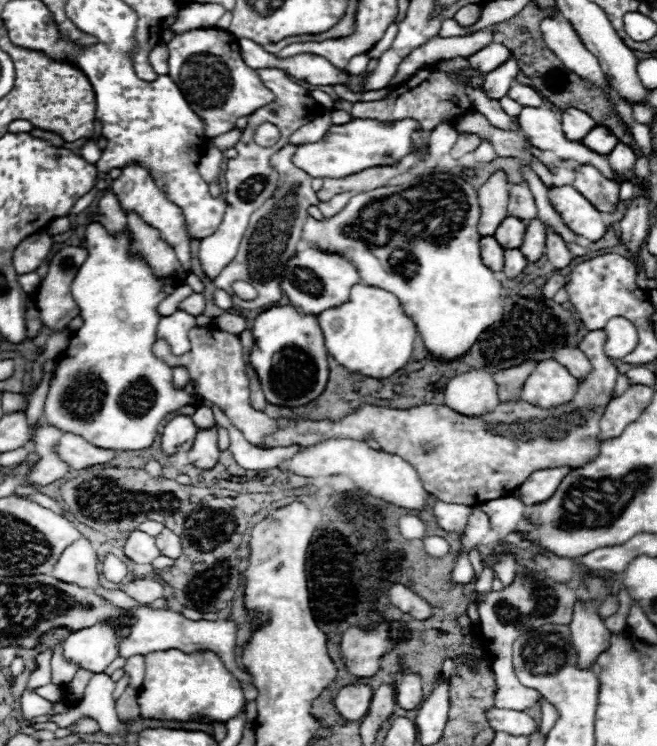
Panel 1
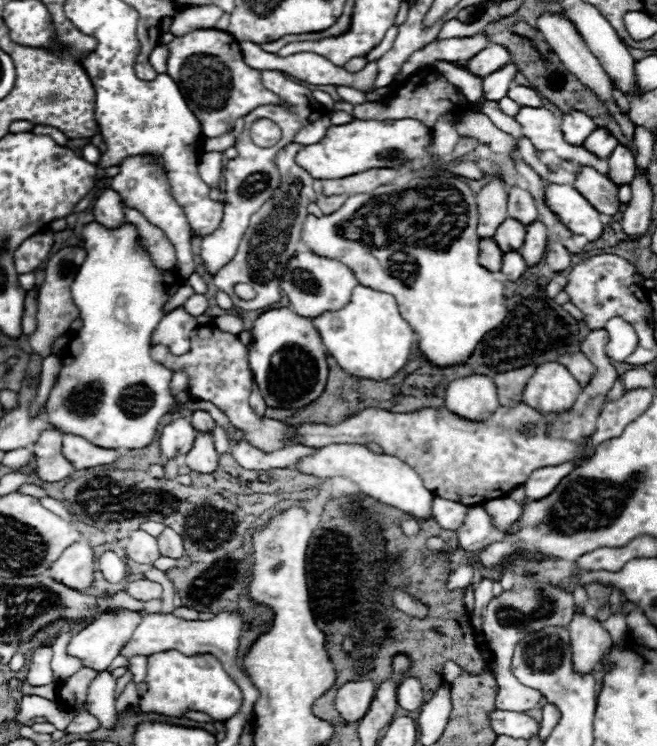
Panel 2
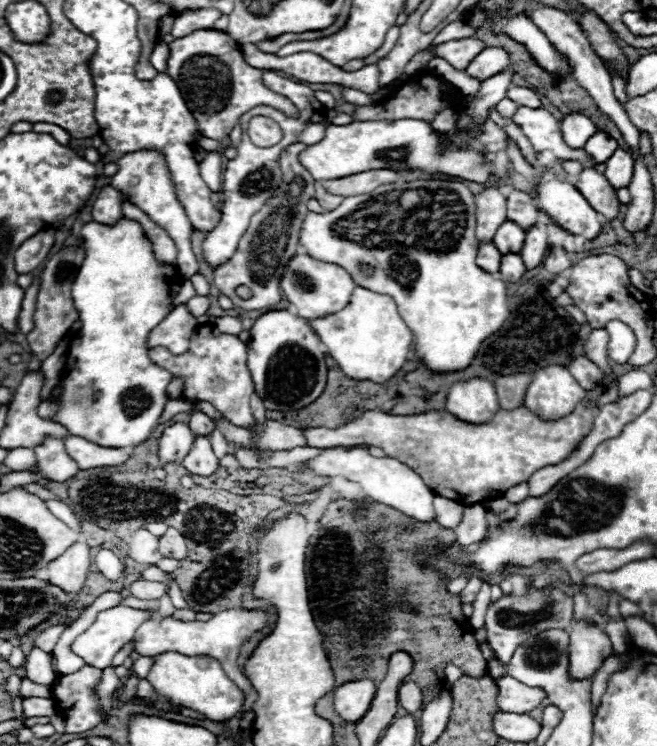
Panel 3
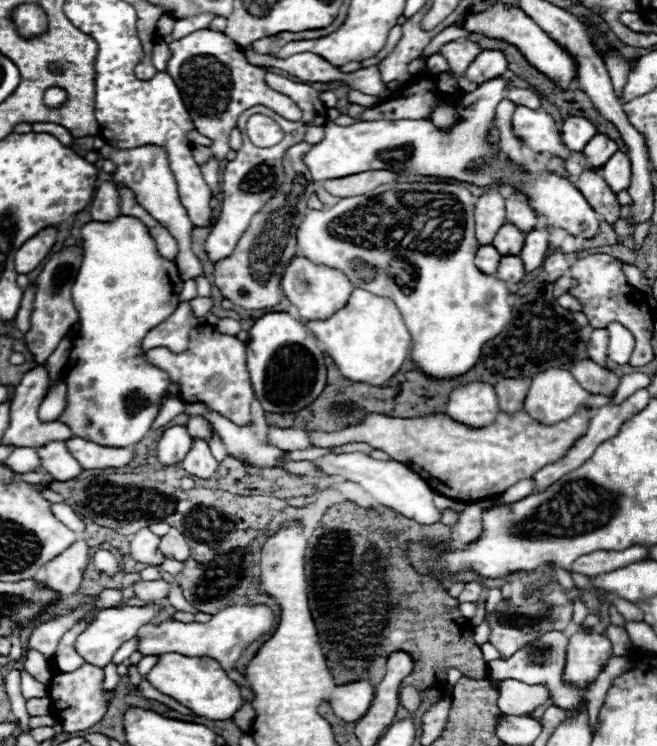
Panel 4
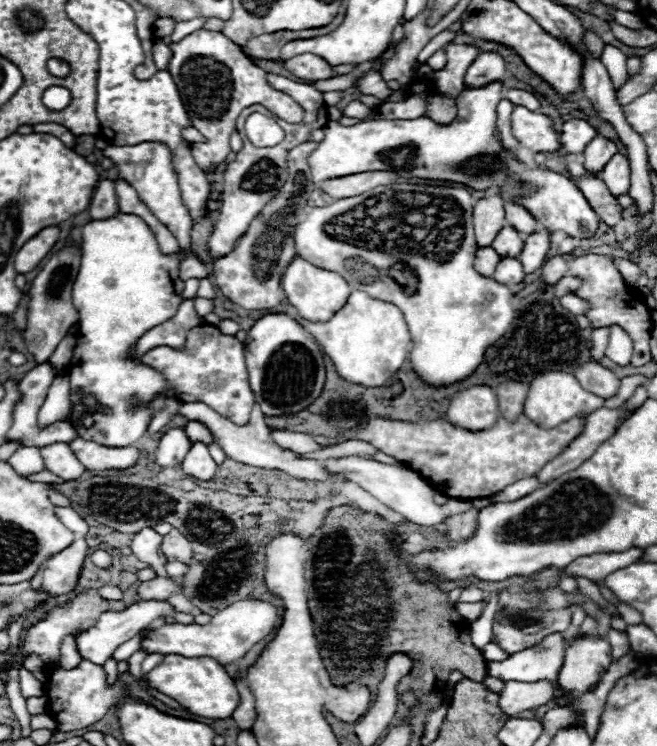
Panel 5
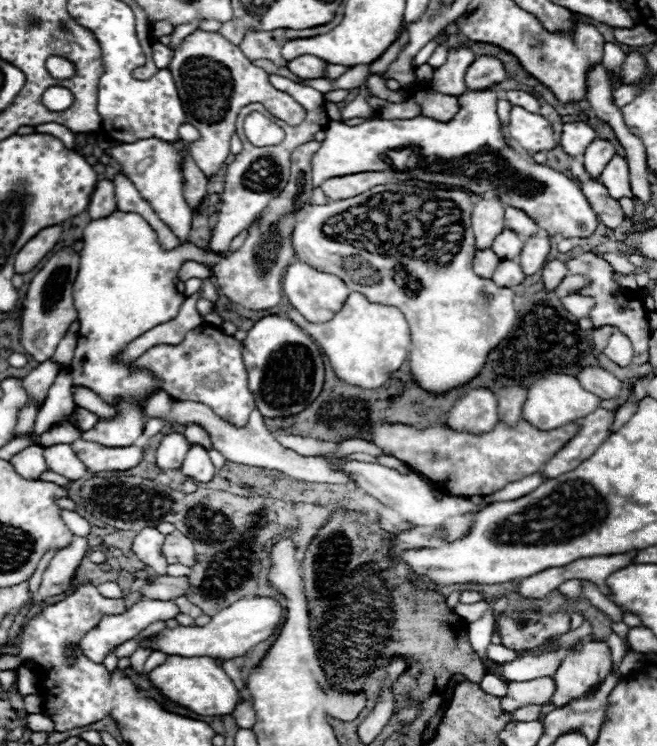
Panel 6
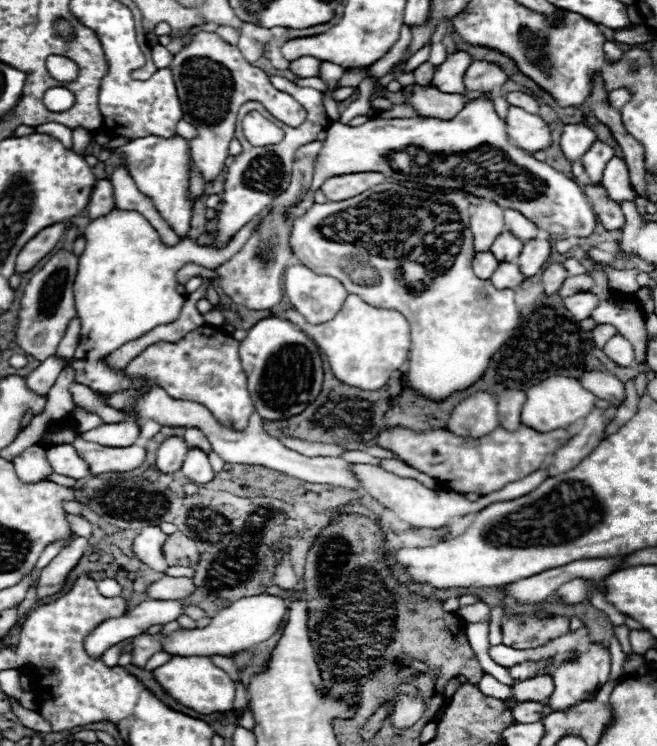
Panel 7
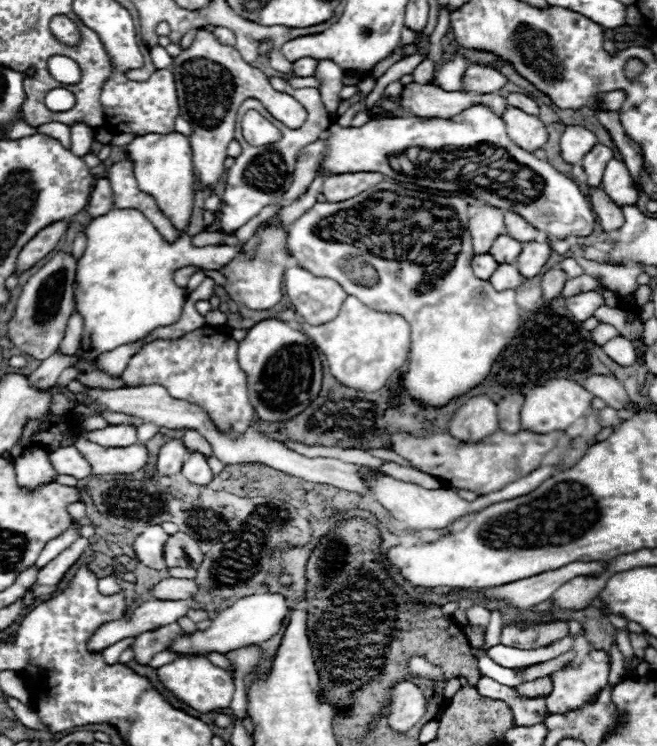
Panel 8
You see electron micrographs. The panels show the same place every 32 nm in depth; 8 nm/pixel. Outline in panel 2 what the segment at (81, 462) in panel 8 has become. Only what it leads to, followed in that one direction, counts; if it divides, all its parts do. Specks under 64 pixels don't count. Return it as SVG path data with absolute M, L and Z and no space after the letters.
M42 432L38 444L34 446L34 453L38 456L34 476L42 482L60 482L66 480L76 468L70 460L64 458L60 452L62 448L62 434L58 432Z

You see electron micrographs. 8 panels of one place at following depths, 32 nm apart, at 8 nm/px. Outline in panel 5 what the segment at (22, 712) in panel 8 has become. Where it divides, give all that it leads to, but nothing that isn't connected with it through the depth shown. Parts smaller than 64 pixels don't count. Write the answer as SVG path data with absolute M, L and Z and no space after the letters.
M36 714L36 716L31 716L30 718L30 726L32 726L32 730L42 730L42 728L54 730L56 722L46 714Z

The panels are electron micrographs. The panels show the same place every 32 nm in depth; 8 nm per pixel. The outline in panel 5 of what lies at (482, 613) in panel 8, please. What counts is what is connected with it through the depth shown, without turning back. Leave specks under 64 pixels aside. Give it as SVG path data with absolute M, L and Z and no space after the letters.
M484 601L476 603L461 603L457 602L455 608L457 612L470 622L473 622L479 618L484 610Z

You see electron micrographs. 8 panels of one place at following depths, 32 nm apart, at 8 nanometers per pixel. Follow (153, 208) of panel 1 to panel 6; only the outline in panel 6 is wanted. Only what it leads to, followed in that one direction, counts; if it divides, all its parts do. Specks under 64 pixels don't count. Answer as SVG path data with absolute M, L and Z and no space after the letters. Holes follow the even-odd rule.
M146 138L146 140L114 146L114 148L106 150L110 156L114 156L120 162L122 172L126 176L130 176L130 180L134 182L138 192L142 192L142 196L150 202L150 206L156 210L156 214L166 224L170 224L172 232L180 238L180 242L188 240L188 232L190 232L190 224L192 224L192 208L184 200L184 174L182 174L182 170L178 170L178 158L176 158L178 156L176 152L182 152L184 148L186 148L186 144L182 140L166 142L166 140L158 140L158 138ZM184 262L184 264L182 264L182 268L178 270L178 280L186 282L190 276L198 276L198 278L210 278L210 276L212 276L212 272L210 272L206 266L198 264L198 262Z

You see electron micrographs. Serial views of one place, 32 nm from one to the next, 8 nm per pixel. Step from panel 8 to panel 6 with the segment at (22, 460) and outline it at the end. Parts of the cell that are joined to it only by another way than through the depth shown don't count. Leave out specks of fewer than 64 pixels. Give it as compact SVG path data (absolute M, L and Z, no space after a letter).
M30 446L22 452L18 452L10 460L10 464L18 472L18 476L22 476L24 480L38 480L38 476L48 470L44 454L42 454L42 446Z

